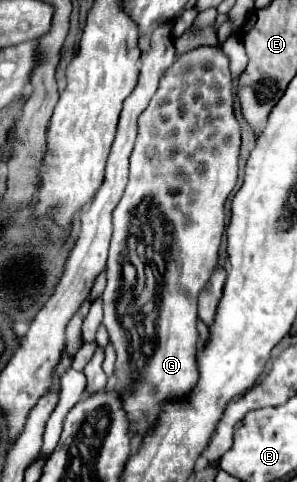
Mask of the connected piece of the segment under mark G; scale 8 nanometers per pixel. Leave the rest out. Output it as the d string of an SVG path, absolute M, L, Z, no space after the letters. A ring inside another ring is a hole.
M203 46L175 58L155 98L139 116L139 136L131 154L129 184L113 214L113 240L107 260L107 286L103 292L103 324L117 352L117 390L123 394L123 406L135 422L133 430L139 436L143 428L137 424L143 416L149 420L145 428L151 428L159 414L159 406L169 398L181 398L191 392L199 378L195 364L199 338L195 326L197 294L217 266L217 250L225 226L223 204L237 182L239 134L241 128L231 106L229 60L213 46ZM147 196L153 198L173 228L171 250L165 256L165 286L155 310L141 308L133 314L119 314L115 292L121 286L121 252L125 250L131 226L129 216Z

